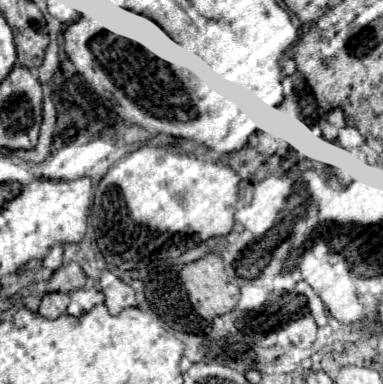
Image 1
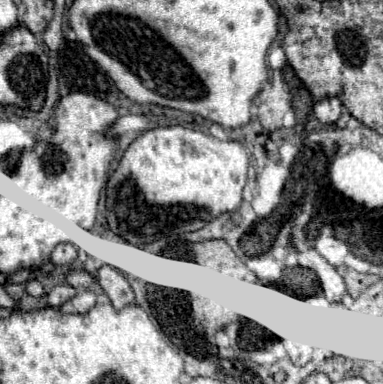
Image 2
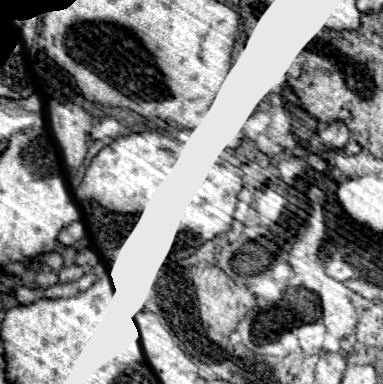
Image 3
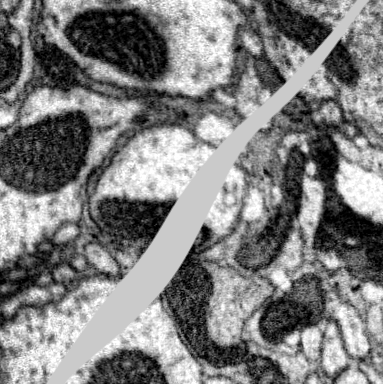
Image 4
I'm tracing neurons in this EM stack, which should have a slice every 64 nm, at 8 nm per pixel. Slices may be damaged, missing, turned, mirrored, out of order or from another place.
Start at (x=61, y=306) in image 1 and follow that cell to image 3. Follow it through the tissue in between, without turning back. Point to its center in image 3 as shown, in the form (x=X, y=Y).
(x=68, y=275)

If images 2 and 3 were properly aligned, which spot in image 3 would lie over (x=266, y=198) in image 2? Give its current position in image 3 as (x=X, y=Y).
(x=265, y=219)

